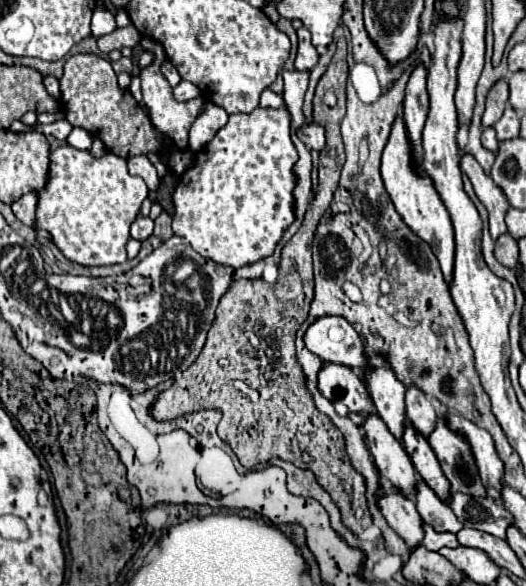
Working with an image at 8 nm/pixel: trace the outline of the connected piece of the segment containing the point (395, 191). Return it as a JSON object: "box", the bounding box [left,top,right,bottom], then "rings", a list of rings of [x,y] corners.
{"box":[381,118,455,284],"rings":[[[397,118],[389,136],[389,142],[383,150],[381,160],[381,176],[385,182],[385,190],[397,210],[397,214],[403,218],[403,222],[411,228],[413,234],[417,234],[423,242],[431,246],[435,252],[443,278],[447,284],[453,282],[453,262],[455,262],[455,236],[449,212],[445,210],[441,198],[437,198],[437,190],[433,190],[433,182],[429,182],[429,176],[417,174],[413,170],[413,160],[409,158],[409,138],[405,134],[403,118]]]}

